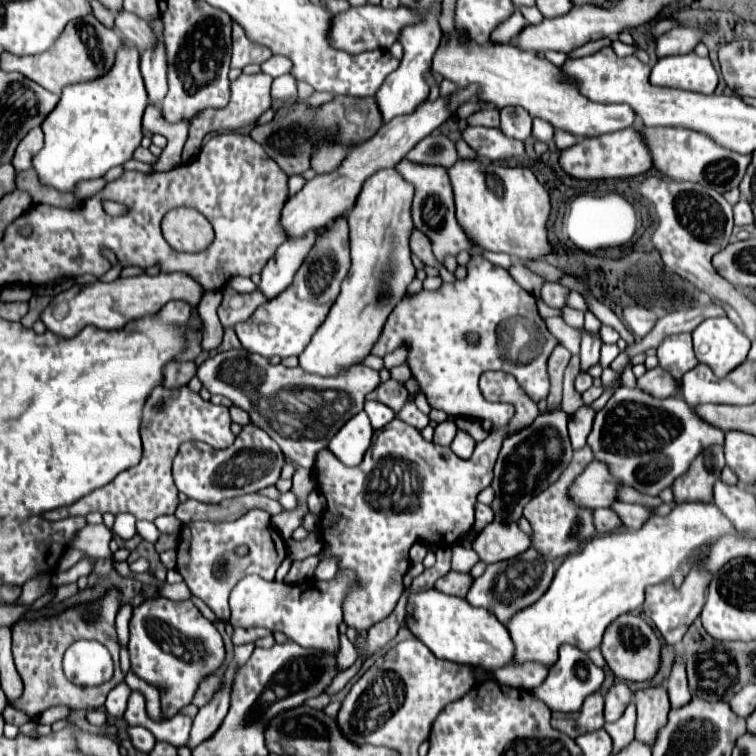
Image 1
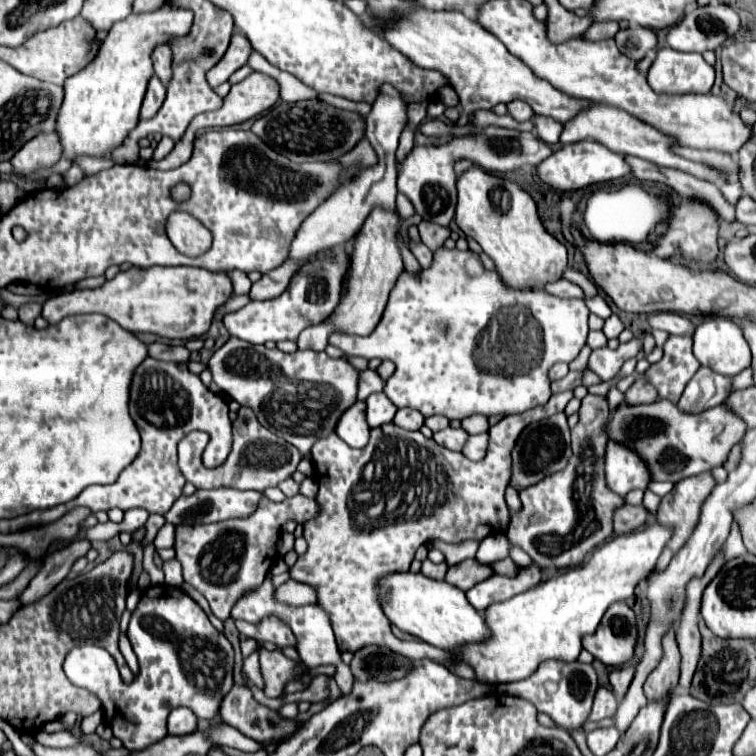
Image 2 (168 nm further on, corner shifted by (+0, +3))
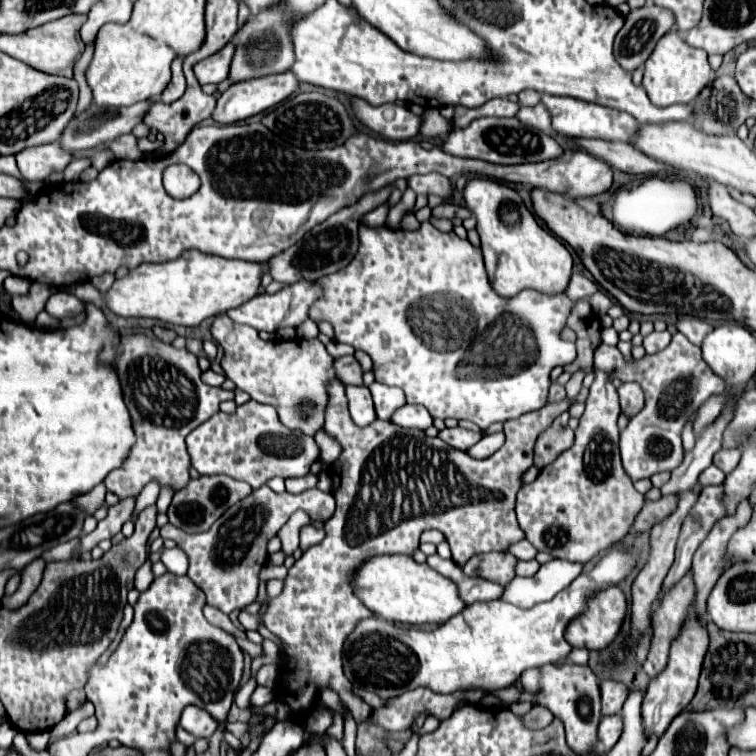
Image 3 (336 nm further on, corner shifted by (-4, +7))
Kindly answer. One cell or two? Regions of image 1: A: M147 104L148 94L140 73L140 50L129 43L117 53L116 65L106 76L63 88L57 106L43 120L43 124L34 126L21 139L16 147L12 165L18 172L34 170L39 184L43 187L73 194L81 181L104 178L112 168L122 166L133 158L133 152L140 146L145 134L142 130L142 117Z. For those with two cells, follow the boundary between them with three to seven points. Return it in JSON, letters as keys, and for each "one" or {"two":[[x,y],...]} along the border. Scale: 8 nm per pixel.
{"A":{"two":[[40,125],[43,134],[43,144],[32,157],[32,169]]}}

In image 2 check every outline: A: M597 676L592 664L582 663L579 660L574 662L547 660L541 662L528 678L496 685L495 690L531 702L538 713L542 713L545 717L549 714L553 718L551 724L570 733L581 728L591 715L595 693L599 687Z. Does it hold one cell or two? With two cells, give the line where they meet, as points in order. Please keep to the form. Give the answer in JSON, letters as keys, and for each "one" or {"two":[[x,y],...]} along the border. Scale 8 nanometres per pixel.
{"A":"one"}

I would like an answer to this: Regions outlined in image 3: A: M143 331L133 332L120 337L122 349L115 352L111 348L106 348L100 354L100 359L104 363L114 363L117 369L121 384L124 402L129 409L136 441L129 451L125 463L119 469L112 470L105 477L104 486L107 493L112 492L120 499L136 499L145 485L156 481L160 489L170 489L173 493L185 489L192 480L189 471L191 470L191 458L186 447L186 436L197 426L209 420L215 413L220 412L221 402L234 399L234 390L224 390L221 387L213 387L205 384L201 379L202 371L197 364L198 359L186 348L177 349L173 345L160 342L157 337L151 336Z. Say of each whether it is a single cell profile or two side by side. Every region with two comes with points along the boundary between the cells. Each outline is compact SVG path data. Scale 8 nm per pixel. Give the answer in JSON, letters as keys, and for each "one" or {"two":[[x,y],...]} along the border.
{"A":"one"}

